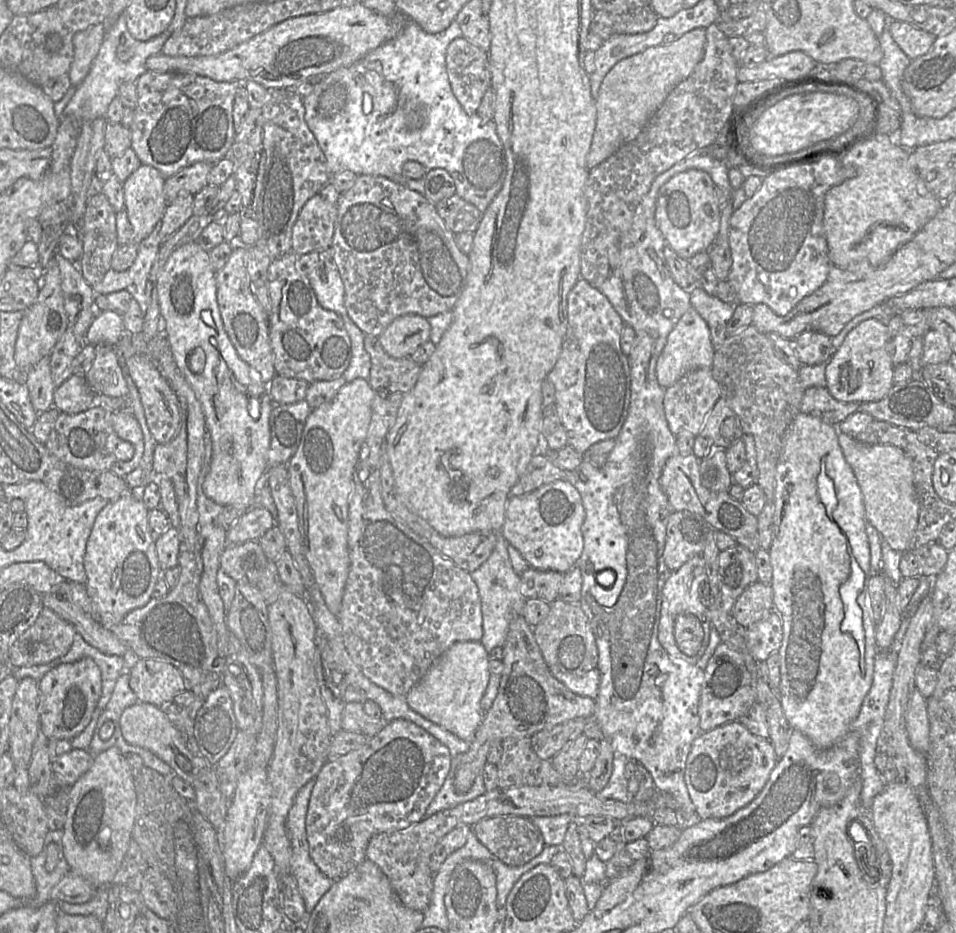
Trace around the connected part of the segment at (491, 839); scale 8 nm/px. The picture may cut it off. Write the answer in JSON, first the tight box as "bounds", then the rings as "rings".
{"bounds":[473,815,545,866],"rings":[[[517,815],[484,818],[473,826],[478,840],[508,866],[522,866],[545,847],[540,830],[529,818]]]}

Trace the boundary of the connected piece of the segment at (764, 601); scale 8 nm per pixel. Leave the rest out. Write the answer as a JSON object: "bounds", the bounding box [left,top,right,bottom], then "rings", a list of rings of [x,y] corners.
{"bounds":[731,581,774,628],"rings":[[[757,581],[739,596],[731,613],[742,627],[747,628],[772,610],[774,602],[771,585]]]}

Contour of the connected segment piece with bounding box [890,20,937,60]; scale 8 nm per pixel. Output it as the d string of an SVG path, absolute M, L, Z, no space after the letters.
M894 20L890 26L890 32L895 42L911 60L927 54L937 38L903 21Z

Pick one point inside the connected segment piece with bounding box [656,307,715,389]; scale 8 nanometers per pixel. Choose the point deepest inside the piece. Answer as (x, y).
(689, 346)

